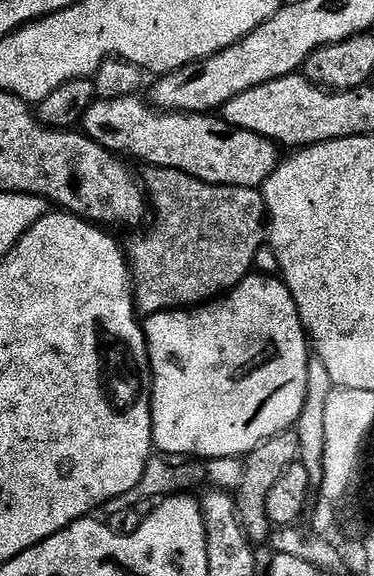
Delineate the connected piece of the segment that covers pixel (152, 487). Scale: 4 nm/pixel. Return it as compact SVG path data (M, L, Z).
M153 456L148 460L146 470L143 471L142 478L134 489L126 494L118 495L114 499L107 501L104 507L105 515L118 514L121 510L134 509L140 519L149 517L155 510L158 499L167 498L171 495L190 494L198 489L208 478L213 489L229 494L235 494L238 486L242 486L242 474L244 473L244 460L239 456L227 456L226 458L214 458L213 460L202 461L198 458L190 458L183 462L178 462L173 467L171 461L162 456Z

